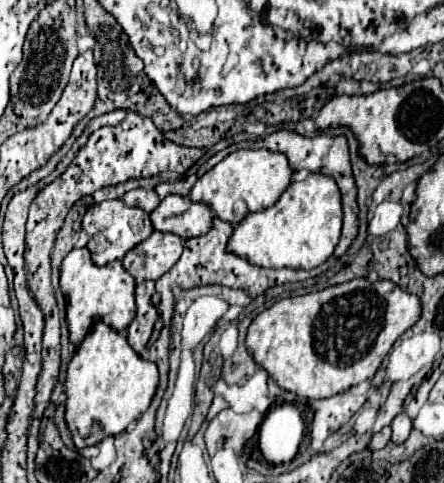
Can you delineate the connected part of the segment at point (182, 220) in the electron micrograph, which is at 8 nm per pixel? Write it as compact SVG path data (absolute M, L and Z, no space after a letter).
M166 195L150 213L150 221L156 231L174 233L182 239L204 235L212 227L212 217L210 207L180 195Z

